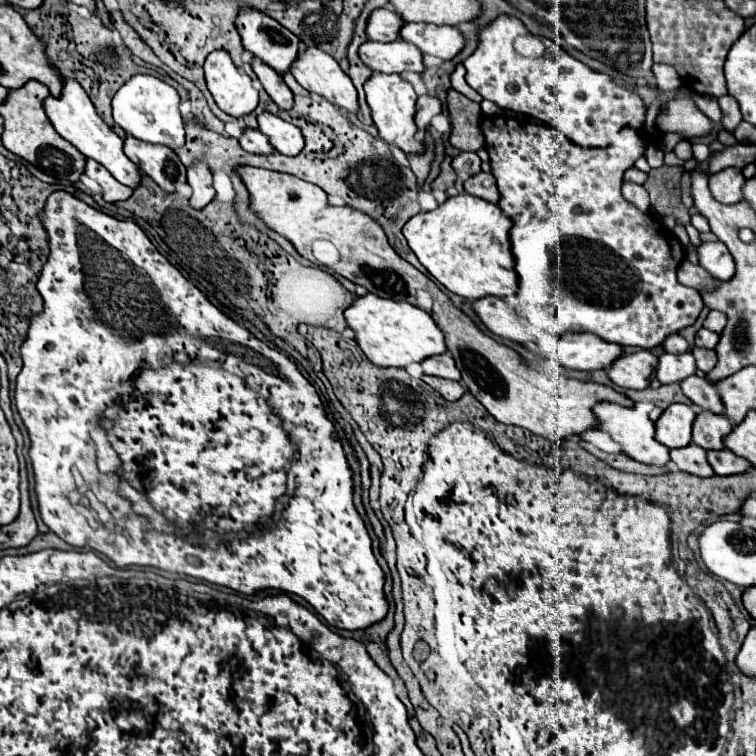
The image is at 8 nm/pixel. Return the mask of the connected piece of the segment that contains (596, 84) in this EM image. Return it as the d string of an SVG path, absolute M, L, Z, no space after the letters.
M500 16L480 32L478 50L464 62L464 68L466 82L484 100L518 114L534 116L582 148L606 148L612 136L626 126L638 132L644 130L646 106L636 92L618 86L608 74L584 66L568 52L540 58L520 56L512 42L526 32L524 24L514 16Z

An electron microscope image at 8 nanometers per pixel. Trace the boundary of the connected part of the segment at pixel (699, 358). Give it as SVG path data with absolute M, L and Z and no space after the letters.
M692 348L692 354L694 354L694 358L696 358L696 364L698 364L698 368L702 370L702 372L710 372L714 366L716 366L716 362L718 362L718 358L716 358L716 352L714 350L706 350L706 348Z

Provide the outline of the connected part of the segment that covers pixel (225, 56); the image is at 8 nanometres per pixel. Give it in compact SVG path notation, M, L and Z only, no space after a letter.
M212 52L206 58L204 64L204 72L206 72L206 82L208 82L208 90L214 98L214 102L218 104L218 108L234 118L242 118L250 112L254 112L254 108L258 106L258 90L252 88L252 80L248 76L244 76L244 72L240 72L240 68L236 68L230 60L228 52Z

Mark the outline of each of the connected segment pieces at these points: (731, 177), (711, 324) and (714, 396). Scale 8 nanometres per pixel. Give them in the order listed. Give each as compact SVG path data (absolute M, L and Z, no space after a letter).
M726 168L710 176L710 192L722 204L740 202L744 186L744 176L738 168Z
M710 310L708 318L704 320L704 328L720 334L720 332L724 330L724 326L726 326L726 314L722 314L722 312L718 312L718 310Z
M690 376L688 380L682 380L680 386L682 386L682 392L684 392L696 406L700 406L702 410L724 414L724 404L722 404L722 400L720 400L714 384L708 382L706 378Z

